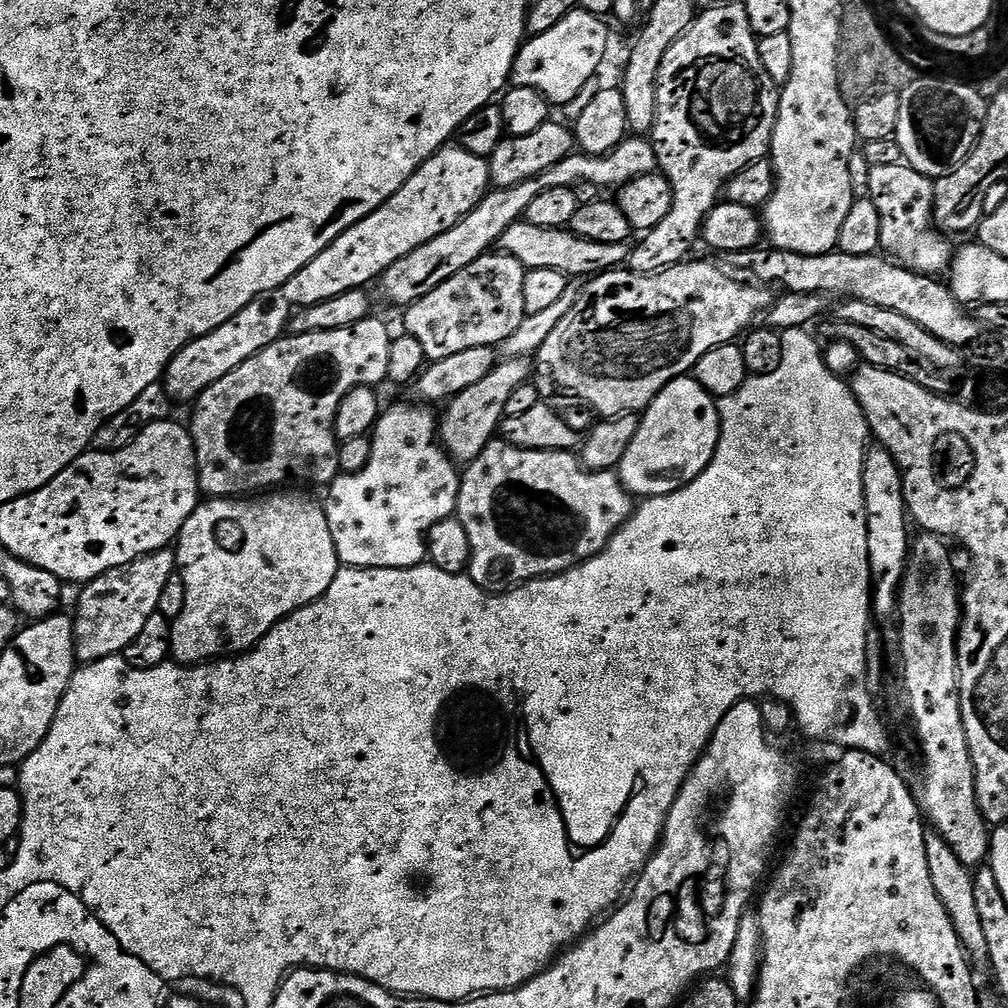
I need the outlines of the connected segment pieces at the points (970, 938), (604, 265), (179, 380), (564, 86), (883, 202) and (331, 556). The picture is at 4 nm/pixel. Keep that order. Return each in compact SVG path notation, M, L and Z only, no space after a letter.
M928 830L924 833L926 844L926 866L930 866L930 882L934 882L934 890L946 906L946 914L950 914L950 922L958 934L960 944L964 947L965 953L977 969L989 967L988 951L986 950L986 934L982 934L982 918L978 915L978 906L974 903L974 884L972 882L973 873L950 850L950 846L943 838L935 832Z
M523 218L516 224L511 224L506 234L502 234L498 248L504 255L518 258L518 262L522 262L526 270L558 270L569 278L591 278L602 272L619 269L627 261L630 251L628 244L606 246L600 242L578 238L571 230L534 226Z
M455 142L445 144L404 183L398 194L362 218L362 222L334 238L334 242L330 242L318 258L302 266L294 278L282 282L282 286L274 290L263 292L250 302L250 306L242 306L242 310L238 310L234 318L222 322L218 330L210 330L210 334L190 341L164 372L162 383L166 394L173 402L196 401L205 390L214 386L214 382L218 382L218 378L226 378L230 370L242 366L242 362L278 342L288 332L288 321L293 312L318 306L318 302L326 302L326 298L338 298L338 294L346 294L346 290L367 289L368 283L379 281L384 272L398 262L398 258L406 258L410 250L426 246L430 238L446 234L450 226L478 206L489 188L487 159L470 154L470 150L462 150Z
M579 7L566 13L558 26L525 39L520 52L514 58L511 87L538 90L548 99L549 105L562 106L586 86L586 82L597 79L596 71L608 52L608 28L601 17L590 14Z
M906 163L874 166L870 170L867 199L874 202L878 218L882 221L880 248L903 268L933 278L939 277L949 267L954 255L954 244L948 241L951 239L945 238L934 227L932 207L935 193L933 177L923 176Z
M276 490L271 494L261 495L259 498L208 498L203 502L197 503L196 508L190 514L190 518L186 518L186 522L182 526L180 535L174 544L176 554L176 567L178 574L182 578L182 582L186 586L186 606L182 606L182 614L178 619L172 621L172 655L171 659L177 664L191 666L194 664L206 664L213 660L223 660L225 658L235 658L243 653L255 648L257 642L274 627L279 620L284 620L290 613L298 611L302 606L306 606L310 602L314 602L318 598L322 598L322 594L326 594L326 590L330 590L330 582L334 582L334 578L338 574L338 570L342 567L338 554L334 550L334 538L330 538L330 522L326 522L326 514L324 513L323 503L318 499L311 500L308 496L303 496L300 492L284 492L288 490Z

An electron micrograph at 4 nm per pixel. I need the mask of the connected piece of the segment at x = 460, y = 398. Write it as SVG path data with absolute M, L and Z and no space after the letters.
M487 376L482 382L474 382L474 386L466 386L457 396L447 401L448 408L438 420L438 439L445 452L453 461L470 462L482 454L484 447L497 435L500 421L504 419L504 403L510 391L506 381L496 381Z

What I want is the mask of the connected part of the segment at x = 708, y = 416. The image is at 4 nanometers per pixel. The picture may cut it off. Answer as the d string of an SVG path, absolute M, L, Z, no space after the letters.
M691 375L679 376L649 402L640 416L634 442L622 454L618 475L633 497L665 496L670 491L668 468L677 464L689 477L697 476L716 453L720 437L714 397Z

